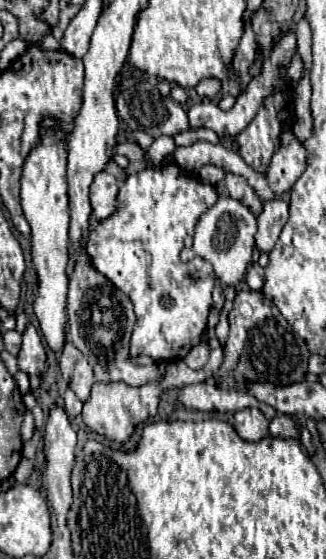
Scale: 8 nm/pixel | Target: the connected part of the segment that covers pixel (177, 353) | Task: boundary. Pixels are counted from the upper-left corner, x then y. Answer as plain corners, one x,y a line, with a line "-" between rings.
170,162
170,164
162,164
158,168
146,168
146,172
138,172
134,176
128,176
126,182
122,184
120,192
118,192
118,208
114,212
114,216
106,218
106,220
100,220
92,230
90,230
90,236
88,236
88,244
86,244
86,252
88,252
88,258
90,258
90,264
100,272
104,274
118,290
122,290
134,304
136,308
136,324
134,324
134,332
130,336
130,354
132,356
138,356
138,354
144,354
144,356
150,356
152,360
180,360
188,354
188,350
196,344
200,344
200,336
204,334
206,330
206,324
208,324
208,314
210,314
210,306
212,306
212,290
214,290
214,284
216,284
216,274
212,270
212,266
206,264
206,260
202,260
200,256
194,256
190,262
182,262
180,260
180,250
184,246
192,246
192,238
194,238
194,228
200,220
200,216
212,208
218,200
218,192
212,184
202,184
198,178
194,178
192,174
184,174
178,164

